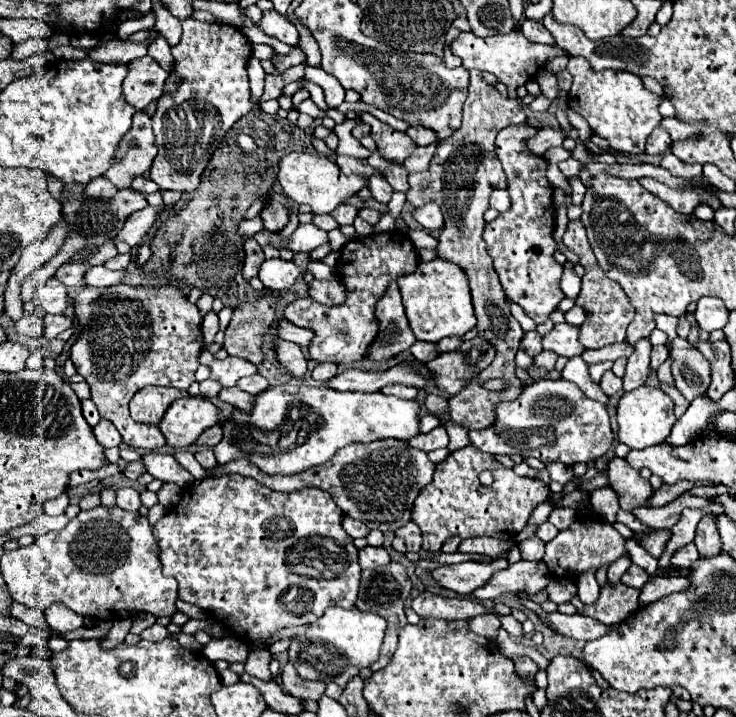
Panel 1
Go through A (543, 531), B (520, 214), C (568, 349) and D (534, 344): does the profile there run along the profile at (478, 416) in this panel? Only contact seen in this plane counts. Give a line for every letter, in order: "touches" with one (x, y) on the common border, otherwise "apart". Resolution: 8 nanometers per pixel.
A: apart
B: touches (492, 261)
C: apart
D: touches (520, 340)

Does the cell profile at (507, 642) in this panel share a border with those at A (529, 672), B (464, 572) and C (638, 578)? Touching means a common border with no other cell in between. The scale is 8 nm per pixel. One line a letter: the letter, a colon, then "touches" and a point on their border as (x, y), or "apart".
A: touches (529, 658)
B: apart
C: apart

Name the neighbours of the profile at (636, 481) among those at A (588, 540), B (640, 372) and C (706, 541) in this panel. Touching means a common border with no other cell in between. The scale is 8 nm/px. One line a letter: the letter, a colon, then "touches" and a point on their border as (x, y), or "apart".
A: apart
B: apart
C: apart

